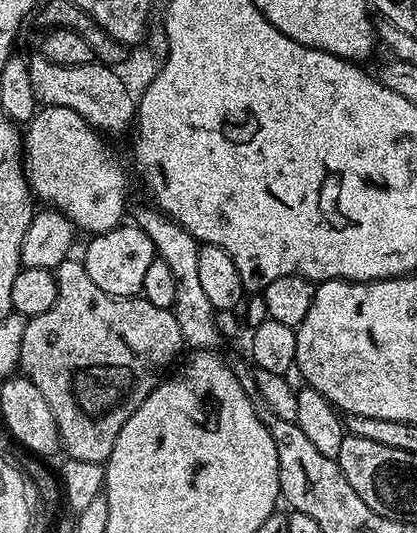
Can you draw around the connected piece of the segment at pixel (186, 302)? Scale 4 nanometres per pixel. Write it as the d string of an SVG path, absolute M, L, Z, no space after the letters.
M159 209L140 210L134 218L135 225L150 236L157 255L163 262L170 264L170 272L174 276L174 304L171 311L178 320L178 328L182 332L185 343L193 351L211 350L221 345L220 333L216 330L216 318L210 299L202 293L202 283L198 276L198 243L186 228L182 228L167 214Z

